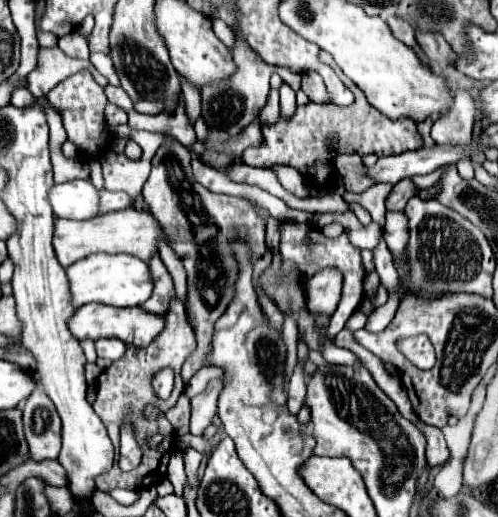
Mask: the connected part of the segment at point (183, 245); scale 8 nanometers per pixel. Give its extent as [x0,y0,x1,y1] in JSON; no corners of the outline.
[143,137,271,435]

